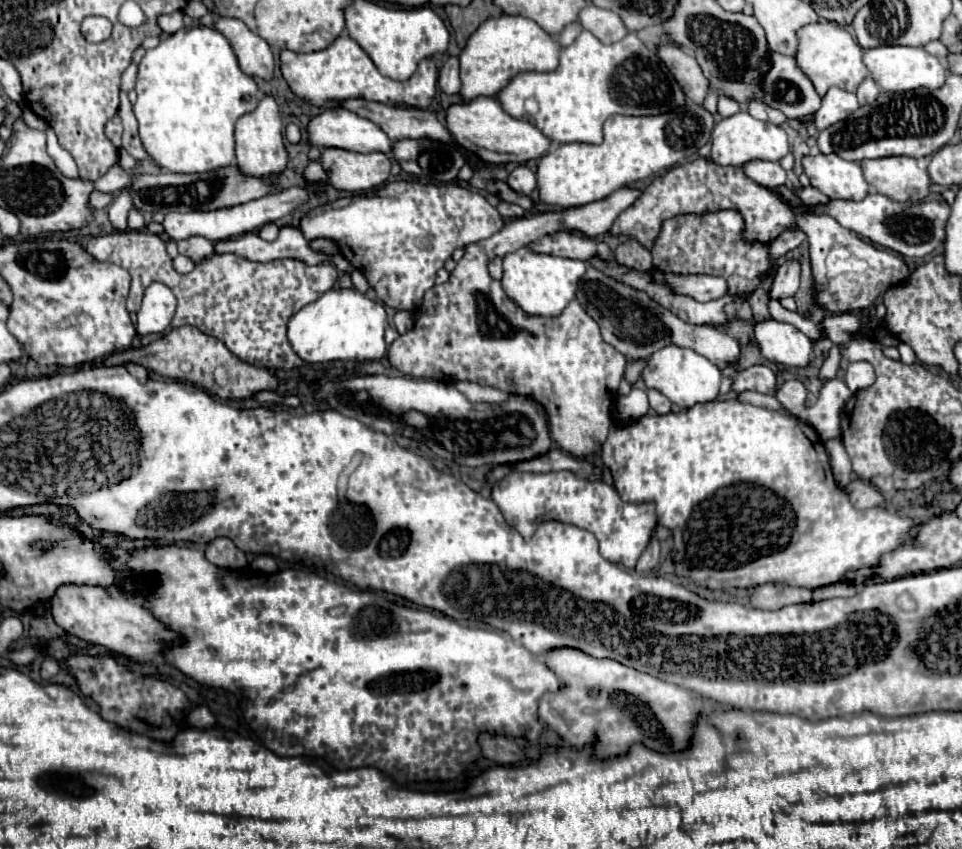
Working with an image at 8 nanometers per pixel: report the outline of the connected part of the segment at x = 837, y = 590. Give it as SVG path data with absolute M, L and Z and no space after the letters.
M833 583L827 587L819 587L813 591L813 601L825 601L825 599L835 599L835 597L853 597L855 587L851 583Z

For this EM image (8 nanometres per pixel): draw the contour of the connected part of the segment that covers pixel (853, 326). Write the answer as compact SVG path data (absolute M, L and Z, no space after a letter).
M841 313L841 315L829 315L821 319L821 325L825 327L827 337L835 343L835 345L843 345L847 341L851 341L855 337L855 333L865 331L869 333L869 329L861 327L861 321L857 317L857 313Z

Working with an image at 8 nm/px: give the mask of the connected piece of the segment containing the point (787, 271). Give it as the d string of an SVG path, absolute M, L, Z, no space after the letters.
M797 261L783 263L775 273L775 279L769 289L769 297L777 299L777 301L781 301L785 297L793 297L799 289L799 273L801 273L801 267Z

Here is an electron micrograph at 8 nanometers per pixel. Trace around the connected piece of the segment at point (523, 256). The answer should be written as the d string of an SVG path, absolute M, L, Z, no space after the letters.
M521 247L503 257L503 289L505 293L529 315L555 317L569 301L575 299L575 289L579 277L585 273L587 265L583 261L555 257L547 253L535 253L529 247Z

